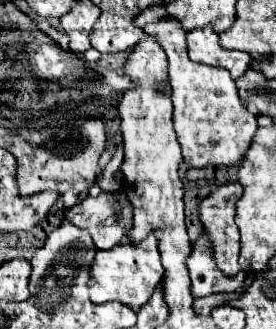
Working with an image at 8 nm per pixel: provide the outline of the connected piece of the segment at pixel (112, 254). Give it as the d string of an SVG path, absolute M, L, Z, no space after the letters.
M149 234L139 244L117 244L109 250L99 250L91 264L91 284L89 284L91 300L95 304L119 300L129 304L137 312L137 308L145 304L145 300L149 300L163 272L165 270L161 266L161 252L157 248L155 234Z

